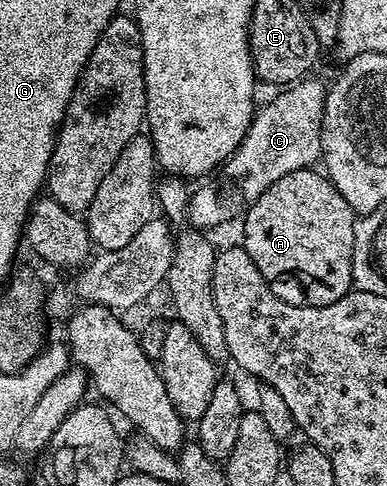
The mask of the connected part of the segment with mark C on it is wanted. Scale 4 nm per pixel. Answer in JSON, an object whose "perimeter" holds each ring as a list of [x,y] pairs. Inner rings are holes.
{"perimeter":[[[312,77],[304,78],[298,82],[294,82],[293,85],[280,90],[280,93],[277,97],[273,98],[262,110],[261,108],[254,114],[253,121],[249,124],[247,135],[244,136],[244,139],[241,140],[240,147],[237,148],[236,152],[232,154],[224,162],[221,168],[216,172],[214,176],[215,181],[211,181],[203,186],[201,186],[198,190],[195,189],[190,194],[190,201],[188,211],[186,213],[186,218],[188,224],[192,228],[197,228],[202,231],[210,231],[209,229],[213,227],[217,227],[227,221],[231,221],[235,218],[237,220],[242,218],[246,211],[248,211],[251,206],[258,201],[259,196],[263,195],[264,191],[267,191],[269,187],[275,182],[278,182],[279,179],[283,178],[285,175],[289,175],[291,171],[297,171],[305,168],[310,168],[313,164],[318,162],[318,159],[321,157],[321,147],[322,147],[322,117],[325,115],[325,94],[327,92],[327,87],[325,83],[321,83],[315,79],[311,79]]]}

